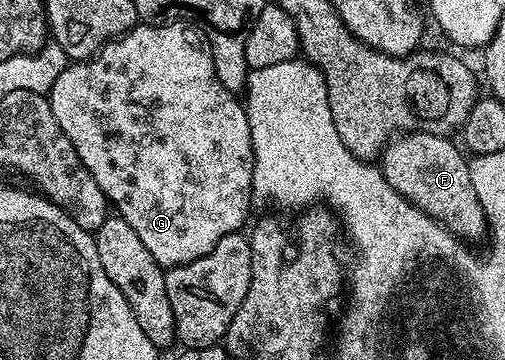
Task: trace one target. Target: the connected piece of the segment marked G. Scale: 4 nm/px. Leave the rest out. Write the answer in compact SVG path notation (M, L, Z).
M186 24L135 25L133 30L122 37L106 43L93 58L78 60L67 65L66 70L60 72L60 76L56 76L56 84L52 84L48 97L52 116L56 116L56 124L60 124L64 136L72 140L72 148L76 148L84 168L92 172L92 180L100 184L107 203L113 209L115 206L118 209L115 211L120 217L128 220L132 228L136 228L136 234L140 236L140 240L144 240L144 248L152 252L154 259L163 268L196 260L209 252L224 236L237 234L243 229L246 213L250 214L252 210L251 186L254 183L254 145L250 135L250 121L246 115L245 105L239 99L238 102L234 99L237 98L235 91L224 88L224 84L220 84L214 62L210 58L210 51L204 45L197 29Z

